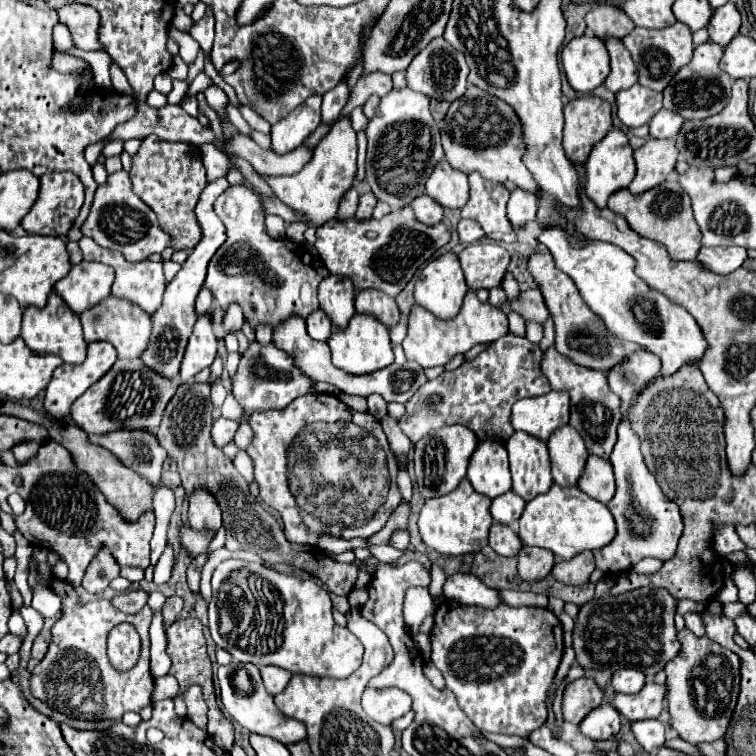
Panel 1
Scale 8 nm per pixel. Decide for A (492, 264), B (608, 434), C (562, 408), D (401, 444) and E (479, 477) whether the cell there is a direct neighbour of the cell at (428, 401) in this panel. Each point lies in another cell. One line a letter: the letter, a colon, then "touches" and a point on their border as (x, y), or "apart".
A: apart
B: touches (543, 372)
C: touches (522, 399)
D: touches (403, 431)
E: touches (493, 439)

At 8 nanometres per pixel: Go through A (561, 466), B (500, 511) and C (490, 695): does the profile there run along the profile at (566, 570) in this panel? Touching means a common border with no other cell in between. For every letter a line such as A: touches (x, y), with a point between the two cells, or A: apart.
A: apart
B: apart
C: apart

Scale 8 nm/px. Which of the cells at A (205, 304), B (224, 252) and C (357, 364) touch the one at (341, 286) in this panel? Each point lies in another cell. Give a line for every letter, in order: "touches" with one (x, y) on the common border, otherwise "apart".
A: apart
B: touches (317, 292)
C: touches (343, 326)

